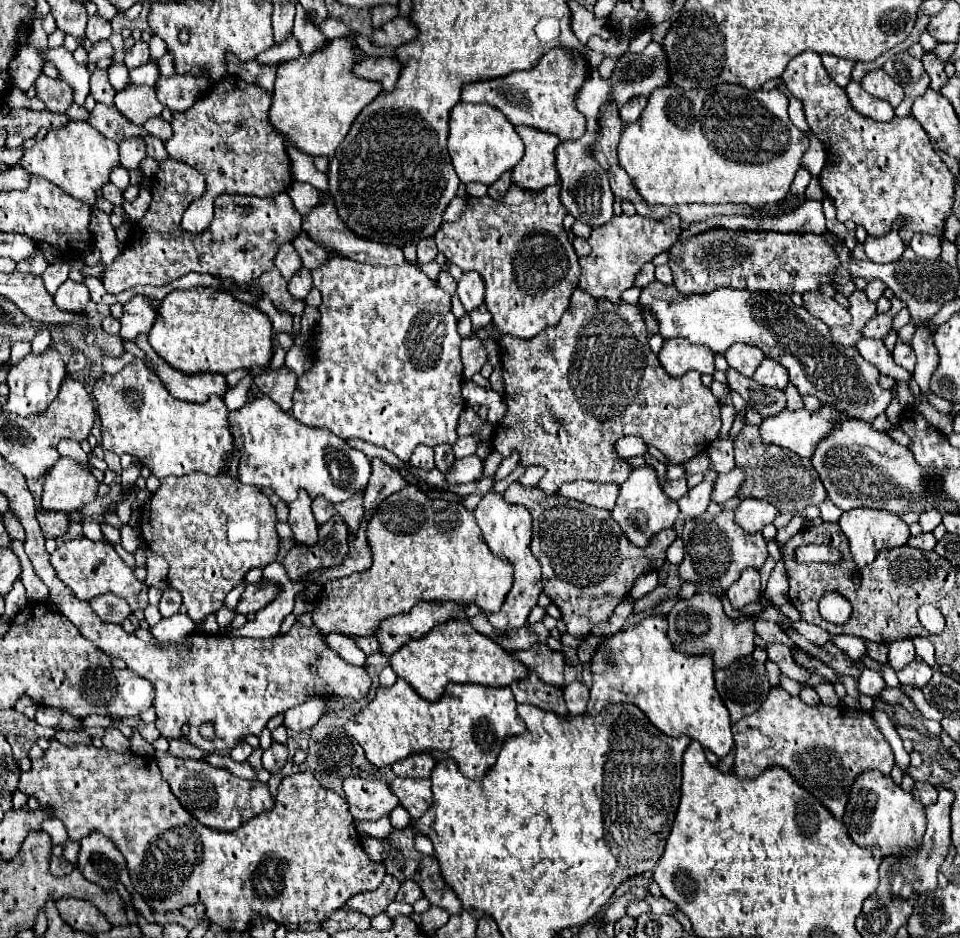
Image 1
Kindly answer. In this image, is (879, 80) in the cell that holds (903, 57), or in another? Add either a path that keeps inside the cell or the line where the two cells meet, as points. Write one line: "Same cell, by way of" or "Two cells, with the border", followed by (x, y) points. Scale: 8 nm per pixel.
Two cells, with the border (883, 68), (885, 70), (885, 73), (887, 73), (889, 77), (892, 77), (903, 88), (904, 91), (903, 102), (897, 108), (894, 108)

